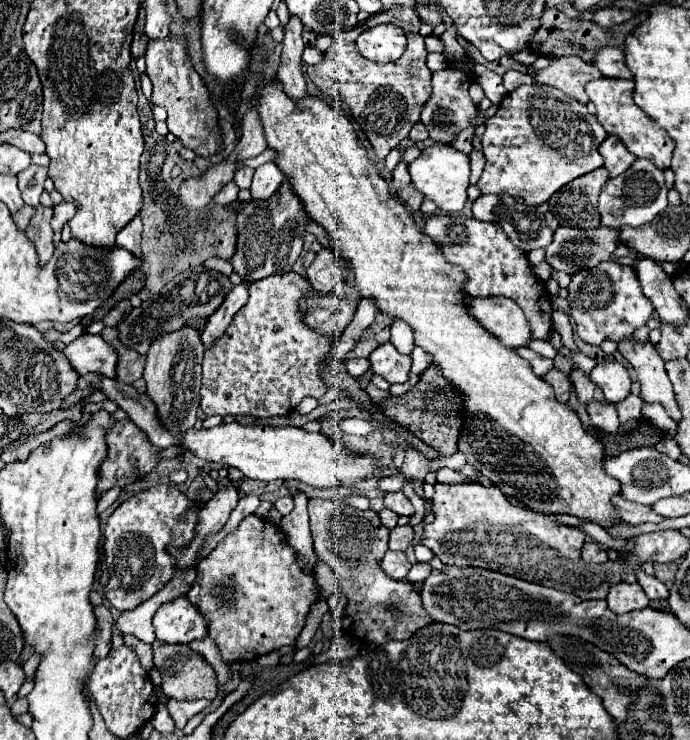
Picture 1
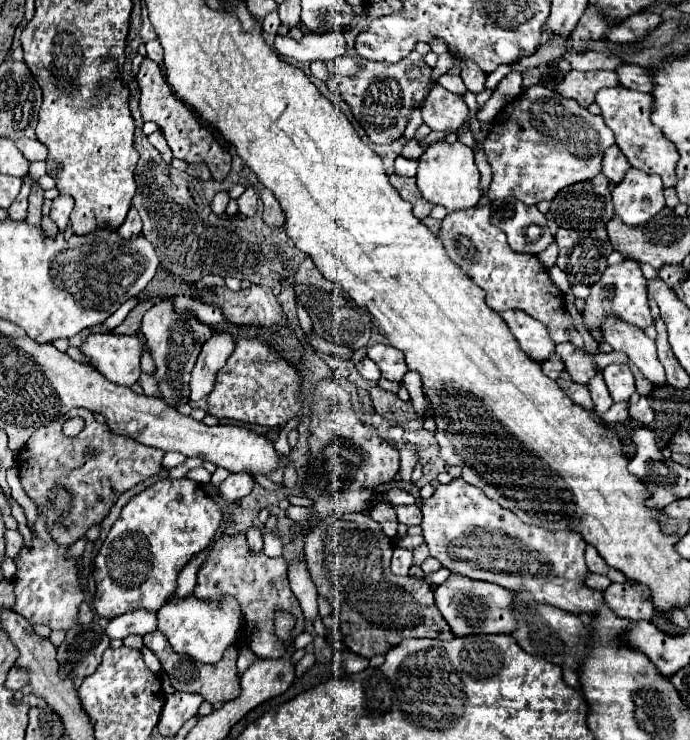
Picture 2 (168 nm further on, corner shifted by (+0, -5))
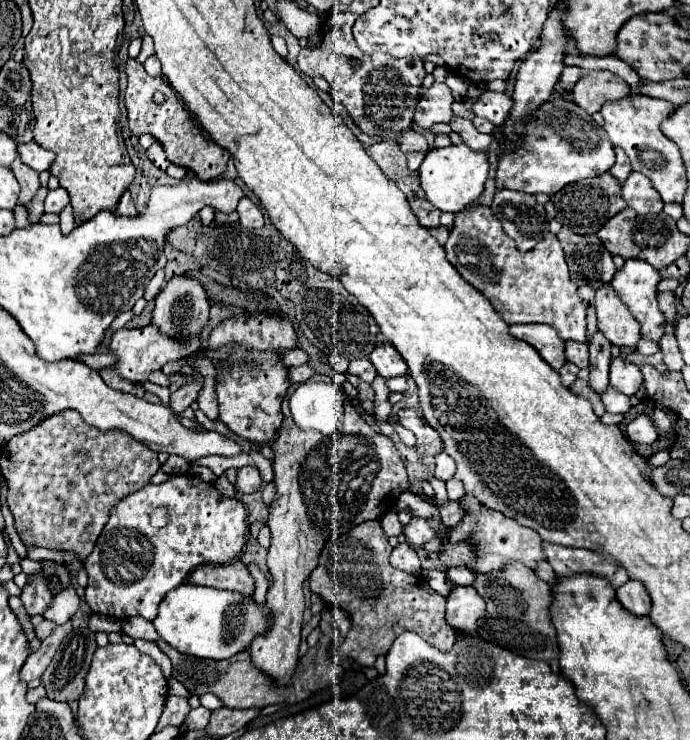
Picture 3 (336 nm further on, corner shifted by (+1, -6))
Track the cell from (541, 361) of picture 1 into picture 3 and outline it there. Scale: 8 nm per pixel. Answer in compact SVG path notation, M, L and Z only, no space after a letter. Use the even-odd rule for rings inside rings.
M566 361L558 373L560 373L560 381L562 381L562 385L564 385L564 387L570 387L570 385L576 381L576 373L578 373L578 367Z

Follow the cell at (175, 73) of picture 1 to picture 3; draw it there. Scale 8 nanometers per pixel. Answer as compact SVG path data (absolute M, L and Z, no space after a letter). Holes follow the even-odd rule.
M128 59L126 63L126 75L128 75L128 89L126 89L126 109L128 109L128 119L130 119L130 129L134 135L150 133L156 141L164 145L164 151L168 159L174 165L182 165L186 169L196 171L200 181L214 181L220 179L222 173L226 171L226 163L230 159L230 153L224 151L218 145L212 145L202 137L200 127L194 123L178 95L172 91L168 81L162 77L150 77L144 71L144 65L140 65L136 59ZM160 91L164 93L164 103L154 103L154 93Z

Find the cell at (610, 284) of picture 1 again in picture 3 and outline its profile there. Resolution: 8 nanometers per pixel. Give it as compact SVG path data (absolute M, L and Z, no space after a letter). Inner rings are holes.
M628 259L610 281L610 287L630 309L642 327L642 335L658 341L664 335L664 315L656 307L656 283L660 281L658 269L642 259Z

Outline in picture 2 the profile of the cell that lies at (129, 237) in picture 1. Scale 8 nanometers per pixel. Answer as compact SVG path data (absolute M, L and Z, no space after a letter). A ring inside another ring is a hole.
M131 206L131 210L129 210L129 214L127 214L127 218L125 218L125 222L117 228L117 232L119 232L123 238L131 238L131 236L141 234L141 218L139 218L135 206Z

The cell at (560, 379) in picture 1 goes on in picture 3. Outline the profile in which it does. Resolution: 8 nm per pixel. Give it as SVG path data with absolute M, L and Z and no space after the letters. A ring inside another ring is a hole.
M576 379L576 381L574 381L574 385L570 387L570 391L572 391L574 395L578 395L578 397L588 399L588 401L592 403L592 409L594 409L594 413L596 413L598 417L602 417L602 415L604 415L604 405L602 405L600 397L592 391L592 387L588 387L588 383L586 383L586 381Z

